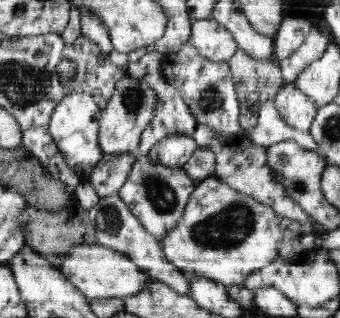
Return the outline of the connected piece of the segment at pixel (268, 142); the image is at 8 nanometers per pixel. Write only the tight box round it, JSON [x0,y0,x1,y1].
[247,101,316,151]

